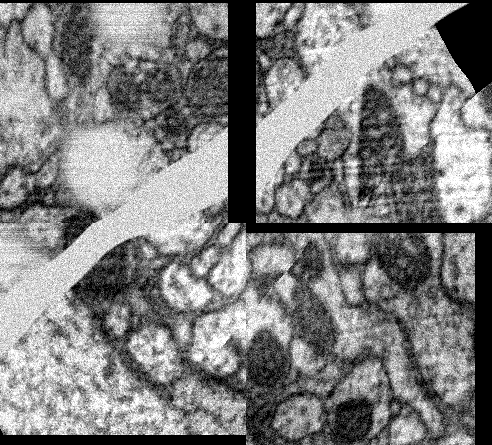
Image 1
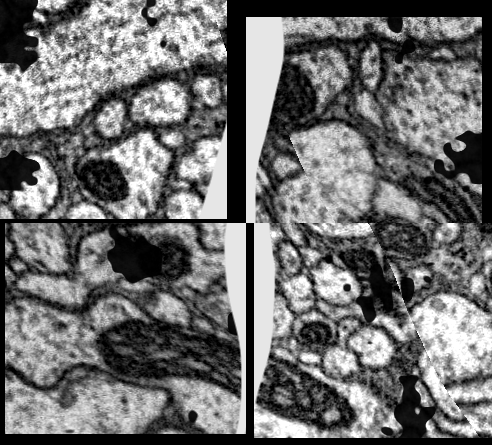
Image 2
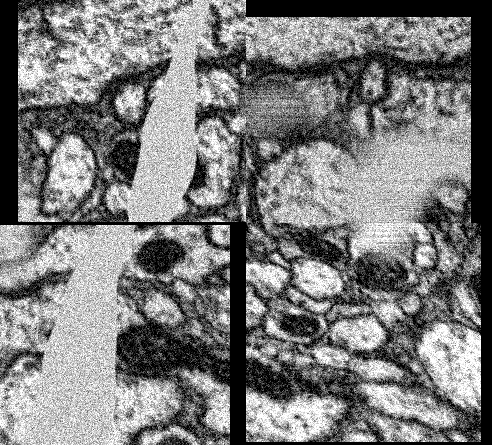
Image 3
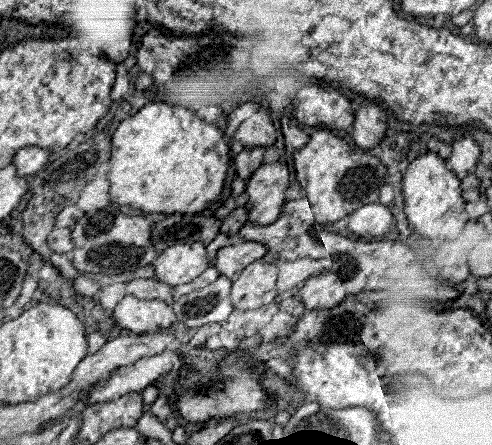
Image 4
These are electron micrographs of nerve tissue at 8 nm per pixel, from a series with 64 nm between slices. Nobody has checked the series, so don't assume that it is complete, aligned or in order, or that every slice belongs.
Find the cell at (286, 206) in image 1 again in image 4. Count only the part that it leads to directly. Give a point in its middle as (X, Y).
(231, 261)

